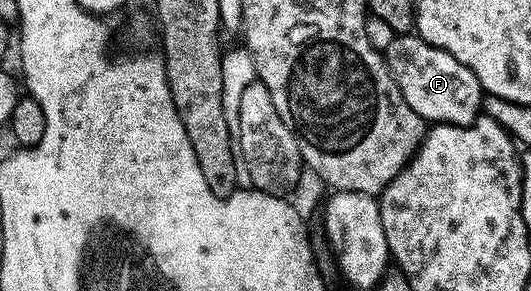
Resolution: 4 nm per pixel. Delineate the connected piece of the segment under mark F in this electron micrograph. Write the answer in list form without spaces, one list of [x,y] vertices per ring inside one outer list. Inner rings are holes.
[[[399,33],[385,52],[385,58],[409,109],[428,124],[452,123],[464,127],[480,118],[485,92],[479,78],[473,69],[461,65],[457,57],[445,53],[445,49],[429,45],[417,33]]]

